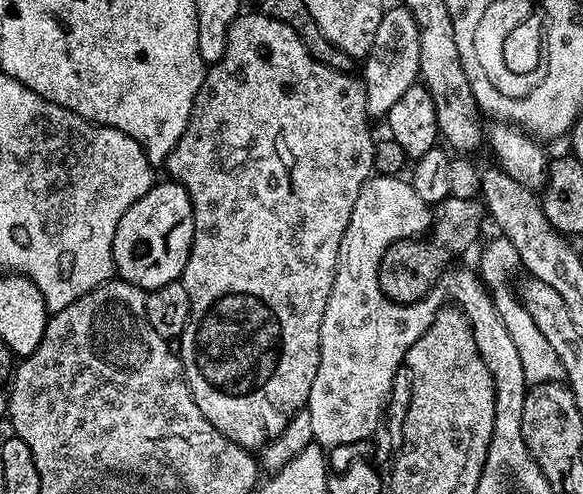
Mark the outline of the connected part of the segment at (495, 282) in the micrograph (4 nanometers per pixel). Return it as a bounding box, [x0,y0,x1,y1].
[478,235,565,386]

